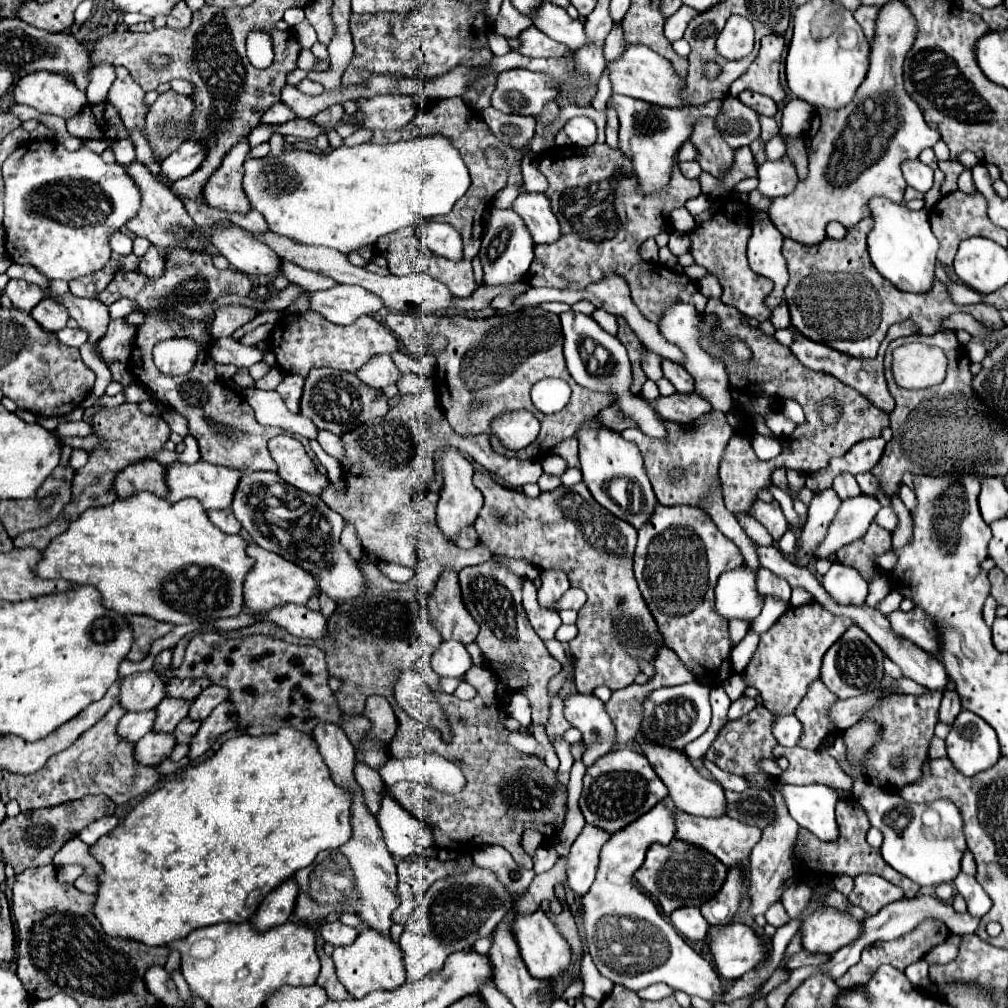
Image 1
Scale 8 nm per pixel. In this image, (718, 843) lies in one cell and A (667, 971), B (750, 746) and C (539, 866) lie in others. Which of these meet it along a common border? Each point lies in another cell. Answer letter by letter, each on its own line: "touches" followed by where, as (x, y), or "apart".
A: touches (674, 824)
B: apart
C: apart

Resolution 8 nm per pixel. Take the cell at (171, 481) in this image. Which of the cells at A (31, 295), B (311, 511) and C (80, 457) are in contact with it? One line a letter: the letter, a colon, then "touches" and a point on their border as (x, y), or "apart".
A: apart
B: touches (234, 489)
C: apart

